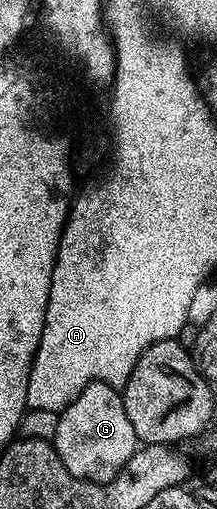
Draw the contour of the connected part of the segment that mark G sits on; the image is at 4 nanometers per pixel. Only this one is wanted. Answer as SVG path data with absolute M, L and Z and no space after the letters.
M104 382L88 383L69 406L59 411L54 445L62 464L71 474L79 478L89 478L92 482L109 482L138 448L138 439L134 427L130 425L130 416L126 416L121 391Z

